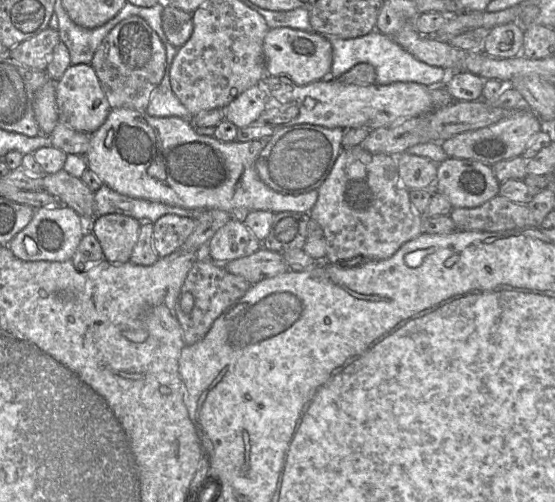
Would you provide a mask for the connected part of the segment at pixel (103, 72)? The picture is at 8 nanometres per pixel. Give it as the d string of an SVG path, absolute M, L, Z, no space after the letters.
M130 16L120 21L102 40L91 64L112 109L145 111L152 91L163 79L166 50L159 36L144 19Z

